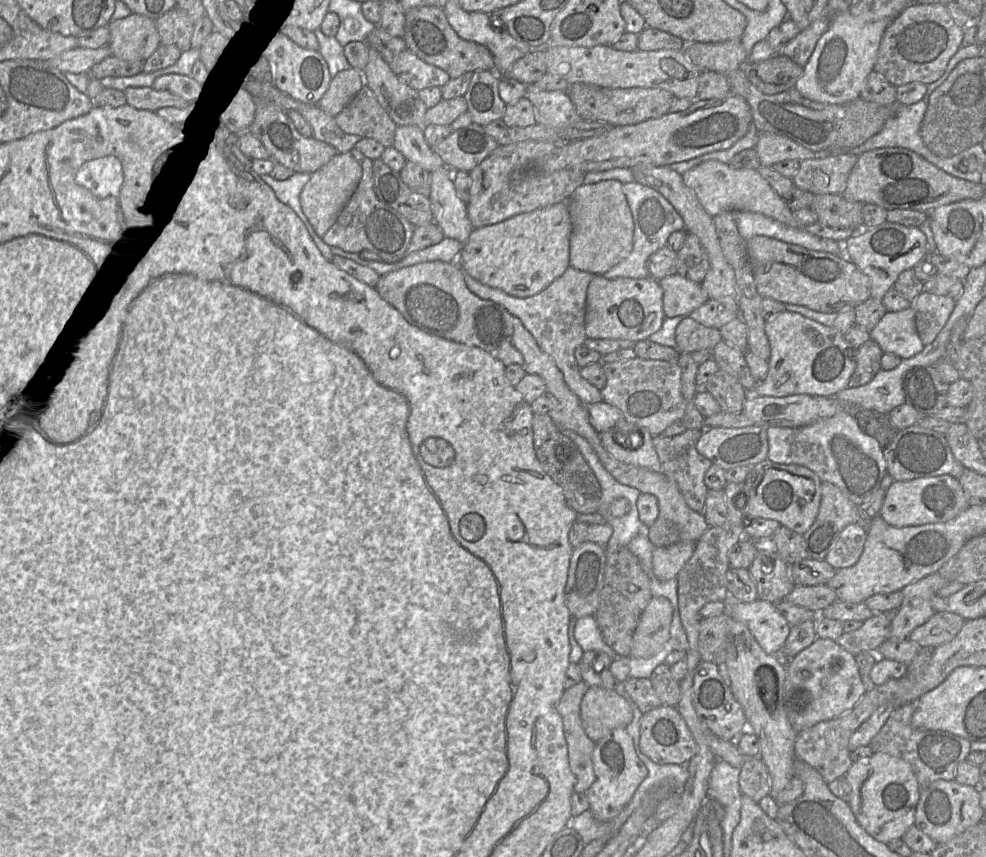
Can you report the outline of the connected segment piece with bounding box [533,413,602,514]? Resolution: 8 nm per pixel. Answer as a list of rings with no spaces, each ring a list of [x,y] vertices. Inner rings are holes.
[[[534,413],[533,441],[541,466],[561,487],[567,505],[578,514],[598,513],[602,497],[600,483],[579,447],[556,425],[548,413]]]

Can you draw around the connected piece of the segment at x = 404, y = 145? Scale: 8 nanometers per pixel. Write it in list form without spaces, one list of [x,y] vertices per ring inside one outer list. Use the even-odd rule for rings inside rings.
[[[397,126],[393,147],[396,148],[407,161],[416,163],[430,173],[444,166],[441,157],[437,155],[425,141],[423,127]]]

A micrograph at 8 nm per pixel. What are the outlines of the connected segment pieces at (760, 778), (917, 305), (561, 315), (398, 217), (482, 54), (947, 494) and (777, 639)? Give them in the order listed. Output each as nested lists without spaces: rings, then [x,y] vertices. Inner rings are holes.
[[[759,756],[749,757],[742,765],[739,783],[742,794],[749,796],[757,803],[771,794],[769,772]]]
[[[922,291],[911,304],[918,335],[925,345],[932,343],[947,323],[956,300]]]
[[[569,266],[563,275],[538,294],[530,297],[516,297],[501,289],[482,284],[464,273],[467,287],[472,292],[483,299],[501,304],[522,321],[542,350],[555,360],[564,375],[565,382],[583,405],[604,401],[601,390],[581,376],[581,367],[575,358],[576,349],[585,345],[588,339],[585,330],[586,303],[588,287],[593,277],[594,275],[590,272]]]
[[[352,149],[349,153],[361,167],[361,179],[337,220],[321,239],[328,246],[346,252],[359,253],[368,250],[381,256],[387,263],[400,261],[409,255],[407,248],[414,226],[396,210],[377,199],[374,192],[373,161],[356,149]]]
[[[419,6],[406,11],[404,17],[403,40],[406,49],[422,61],[442,69],[451,79],[466,72],[495,70],[491,52],[480,44],[460,38],[450,26],[442,8]]]
[[[951,475],[894,481],[887,489],[879,516],[894,527],[942,523],[955,518],[969,506],[963,488]]]
[[[728,597],[727,613],[745,624],[764,651],[781,655],[791,625],[778,611],[776,604],[760,600],[742,602]]]

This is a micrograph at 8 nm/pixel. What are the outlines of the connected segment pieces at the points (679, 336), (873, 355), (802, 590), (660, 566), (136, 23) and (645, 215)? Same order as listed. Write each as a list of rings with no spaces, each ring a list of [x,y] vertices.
[[[685,316],[676,327],[676,348],[679,352],[712,350],[721,340],[719,329],[705,326],[691,316]]]
[[[869,340],[855,350],[856,368],[850,377],[848,387],[859,387],[869,383],[881,370],[881,357],[884,352],[879,345]]]
[[[827,584],[794,586],[786,596],[786,601],[817,613],[838,600],[835,591]]]
[[[682,541],[653,550],[653,575],[659,580],[676,578],[695,551],[696,542]]]
[[[136,13],[112,19],[108,24],[111,56],[144,62],[160,45],[155,19]]]
[[[636,181],[623,184],[622,190],[633,217],[633,249],[624,260],[602,275],[607,279],[647,278],[650,276],[647,267],[649,257],[667,245],[668,237],[673,232],[685,229],[684,221],[673,205],[657,190]]]

